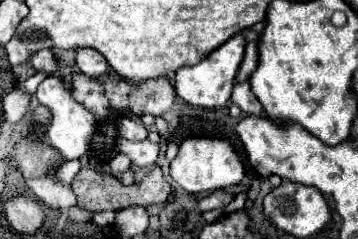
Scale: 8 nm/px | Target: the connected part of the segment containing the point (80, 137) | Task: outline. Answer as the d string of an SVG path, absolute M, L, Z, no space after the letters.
M48 75L38 85L36 99L40 101L40 105L46 105L54 115L61 117L61 120L51 120L50 126L47 128L46 134L49 143L56 147L66 159L80 159L88 151L88 139L92 139L92 133L96 129L94 115L82 103L78 103L68 91L64 91L64 85L56 75Z

